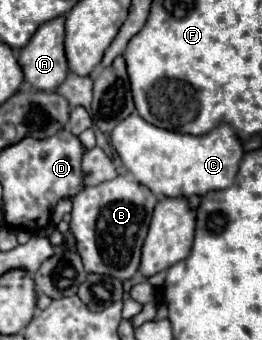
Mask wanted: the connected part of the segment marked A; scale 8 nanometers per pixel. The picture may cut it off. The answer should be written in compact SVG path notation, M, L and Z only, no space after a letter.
M64 16L44 22L30 42L18 52L24 80L38 90L58 88L66 74L68 62L64 54Z

